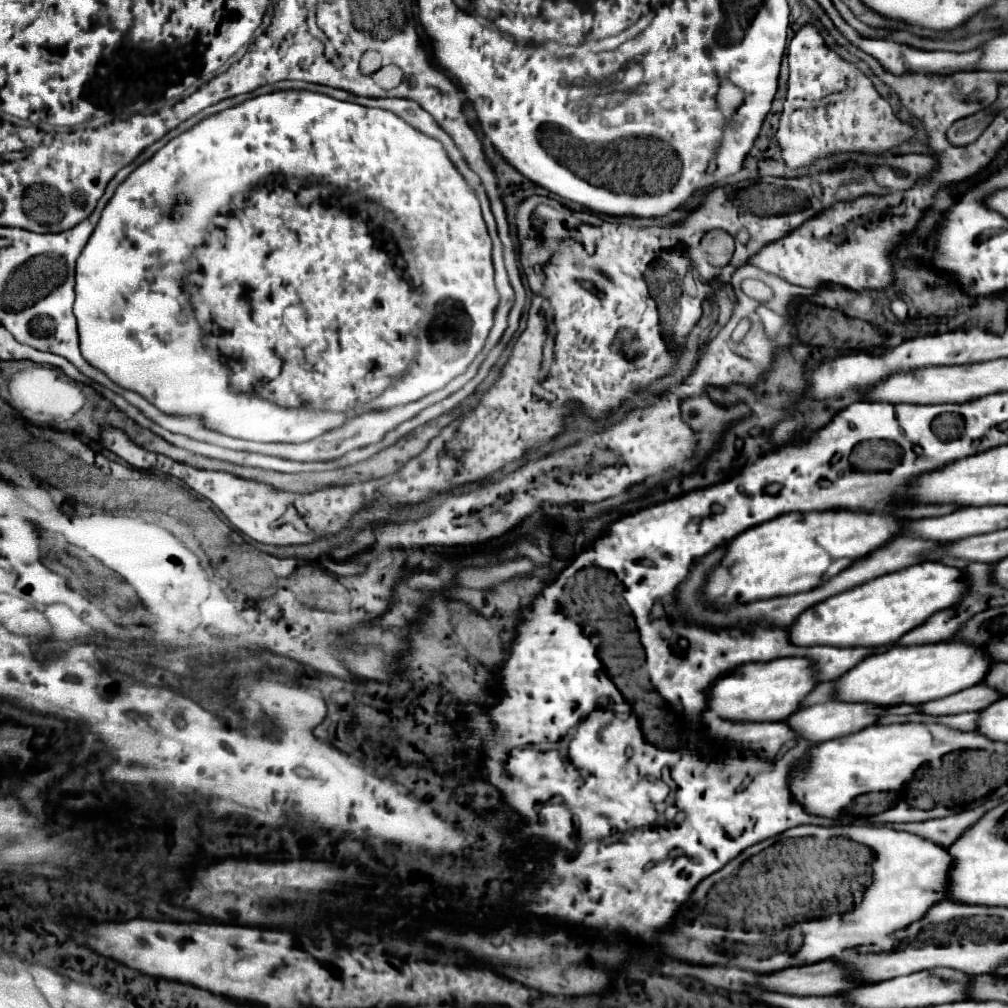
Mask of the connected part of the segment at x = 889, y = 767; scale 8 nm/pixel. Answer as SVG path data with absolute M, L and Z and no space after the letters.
M896 723L896 725L872 725L860 733L824 741L810 749L810 763L804 771L792 769L790 783L796 797L802 797L802 805L808 813L820 817L840 817L850 803L864 793L872 791L896 791L914 779L916 771L946 753L956 749L988 749L996 753L1006 751L1006 743L994 743L982 739L978 731L958 731L940 723Z

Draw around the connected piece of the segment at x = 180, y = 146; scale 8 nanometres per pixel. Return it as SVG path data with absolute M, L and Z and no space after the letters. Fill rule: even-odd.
M274 91L274 93L268 93L268 95L260 95L260 97L254 97L254 99L250 99L250 101L244 101L244 103L240 103L240 105L236 105L236 107L232 107L232 109L226 109L226 111L222 111L222 113L216 113L216 115L212 115L212 117L208 117L208 119L204 119L204 121L200 121L200 123L198 123L198 125L194 125L194 127L192 127L192 129L188 129L188 131L184 131L184 133L180 133L180 135L178 135L178 137L174 137L174 139L172 139L172 141L170 141L170 143L166 143L166 145L164 145L164 147L162 147L162 149L160 149L160 151L158 151L158 153L156 153L156 155L154 155L154 157L152 157L152 159L148 159L148 161L146 161L146 163L142 163L142 165L140 165L140 167L138 167L138 169L134 169L134 171L132 171L132 173L130 173L130 175L128 175L128 179L126 179L126 181L124 181L124 183L122 183L122 185L120 185L120 187L118 187L118 189L116 189L116 193L114 193L114 197L112 197L112 199L110 199L110 201L108 201L108 205L106 205L106 207L104 207L104 211L102 211L102 217L100 217L100 221L98 221L98 225L96 225L96 229L94 229L94 233L92 233L92 235L90 235L90 239L88 239L88 243L86 243L86 247L84 247L84 251L82 251L82 255L80 255L80 257L78 257L78 263L76 263L76 303L74 303L74 315L76 315L76 319L78 319L78 335L80 335L80 351L82 351L82 357L84 357L84 359L86 359L86 361L88 361L88 363L90 363L90 365L92 365L92 367L100 367L100 371L102 371L102 373L106 373L106 377L108 377L108 379L110 379L110 381L114 381L114 383L116 383L116 385L120 385L120 387L122 387L122 389L130 389L130 391L134 391L134 393L138 393L138 395L142 395L142 397L144 397L144 399L146 399L146 401L150 401L150 403L152 403L152 405L154 405L154 407L156 407L156 409L160 409L160 411L162 411L162 413L166 413L166 415L176 415L176 417L192 417L192 415L196 415L196 417L200 417L200 419L202 419L202 423L204 423L204 427L208 427L208 429L212 429L212 431L218 431L218 433L222 433L222 435L228 435L228 437L236 437L236 439L246 439L246 441L262 441L262 443L304 443L304 441L310 441L310 439L316 439L316 437L318 437L318 435L324 435L324 433L326 433L326 431L330 431L330 429L336 429L336 427L340 427L340 423L342 423L342 421L346 421L346 420L347 420L347 418L349 418L349 417L352 417L352 416L356 416L356 415L362 415L362 414L364 414L364 413L370 413L370 412L376 412L376 411L382 411L382 409L388 409L388 407L398 407L398 405L408 405L408 403L414 403L414 401L420 401L420 399L422 399L422 397L426 397L426 395L430 395L430 393L434 393L434 391L440 391L440 389L444 389L444 387L446 387L446 385L448 385L448 383L450 383L450 381L452 381L452 379L454 379L454 377L458 377L458 375L462 375L462 373L466 373L466 369L468 369L468 365L470 365L470 363L472 363L472 361L474 361L474 357L476 357L476 355L478 355L478 353L480 353L480 351L482 351L482 347L484 347L484 343L486 343L486 337L488 337L488 333L490 333L490 329L492 329L492 325L494 325L494 311L496 311L496 307L498 307L498 301L500 301L500 299L498 299L498 291L496 291L496 285L494 285L494 265L492 265L492 239L490 239L490 235L488 235L488 229L486 229L486 223L484 223L484 219L482 219L482 211L480 211L480 203L478 203L478 197L476 197L476 193L474 193L474 189L472 189L472 187L470 187L470 185L466 185L466 179L464 179L464 177L462 177L462 175L460 175L460 171L458 171L458 169L456 169L456 167L454 167L454 163L452 163L452 161L450 161L450 157L448 157L448 153L446 153L446 151L444 151L444 147L442 147L442 143L440 143L440 141L436 141L436 139L434 139L434 137L428 137L428 135L424 135L424 133L422 133L422 131L418 131L418 129L414 129L414 127L410 127L410 125L408 125L408 123L406 123L406 121L404 121L404 119L400 119L400 117L398 117L398 115L394 115L394 113L392 113L392 111L386 111L386 109L370 109L370 107L364 107L364 105L358 105L358 103L348 103L348 101L338 101L338 99L332 99L332 97L326 97L326 95L322 95L322 93L312 93L312 91ZM276 173L282 173L282 175L284 175L284 177L292 177L292 175L294 175L294 177L296 177L296 175L302 175L302 177L308 177L308 179L318 179L318 181L324 181L324 183L330 183L330 185L336 185L336 187L330 187L330 185L324 185L324 183L308 183L308 179L284 179L284 177L278 177L278 175L276 175ZM344 187L348 187L348 189L350 189L350 191L356 191L356 193L358 193L358 195L362 195L362 197L364 197L364 199L370 199L370 201L374 201L374 203L370 203L370 205L368 205L368 203L366 203L366 205L364 205L364 203L362 203L362 201L360 201L360 199L358 199L358 197L356 197L356 195L354 195L354 193L350 193L350 191L348 191L348 189L344 189ZM390 213L392 213L392 215L394 215L394 217L396 217L396 219L398 219L398 223L400 223L400 225L402 225L402 227L404 227L404 229L406 229L406 231L408 231L408 233L412 233L412 239L410 239L410 245L412 245L412 247L414 247L414 251L412 251L412 247L408 247L408 241L406 241L406 239L408 239L408 237L406 237L406 233L404 233L404 229L402 229L402 227L400 227L400 225L398 225L398 223L396 223L396 219L394 219L394 217L392 217L392 215L390 215ZM194 247L200 247L200 271L202 271L202 281L204 281L204 283L202 283L202 285L204 285L204 287L202 287L202 285L200 285L200 307L196 307L196 309L198 309L198 311L196 311L196 309L194 309L194 311L192 311L192 305L190 305L190 303L188 303L188 293L184 293L184 261L186 261L186 259L188 259L188 257L190 257L190 253L192 253L192 249L194 249ZM138 351L142 351L142 353L144 353L144 359L146 359L146 361L144 361L144 369L142 369L142 367L138 367ZM394 379L398 379L398 383L396 383L396 385L392 385L392 387L390 387L390 383L392 383L392 381L394 381Z

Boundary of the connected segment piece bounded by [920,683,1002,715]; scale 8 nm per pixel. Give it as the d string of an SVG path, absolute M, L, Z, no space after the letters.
M980 683L960 693L954 693L946 699L942 697L938 701L928 701L920 707L922 707L922 713L928 713L928 715L956 715L962 711L982 711L982 707L990 707L990 703L996 703L998 699L1002 699L998 689L988 687L986 683Z

